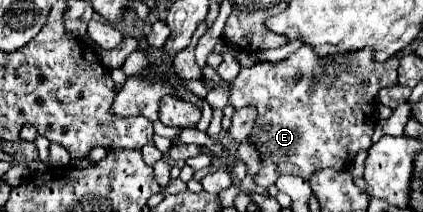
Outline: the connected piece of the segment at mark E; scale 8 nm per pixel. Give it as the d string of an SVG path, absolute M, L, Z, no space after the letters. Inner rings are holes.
M303 45L279 63L241 69L229 83L229 105L235 109L247 105L257 109L249 143L259 153L261 169L253 175L253 181L267 189L279 175L309 179L317 169L347 169L357 151L371 147L375 95L389 83L397 83L397 59L377 63L373 61L373 49L345 53L345 57L333 57L333 61L317 61L313 49ZM293 73L301 73L301 81L289 81Z

